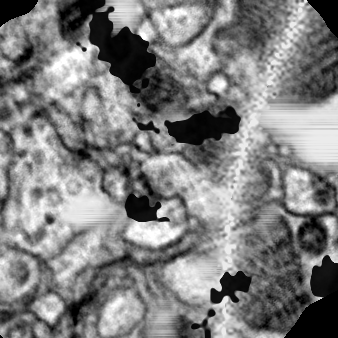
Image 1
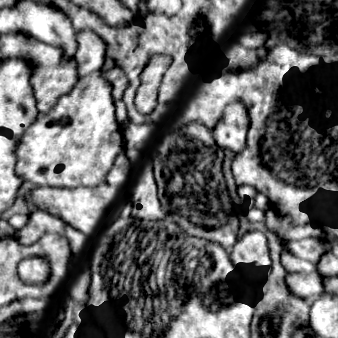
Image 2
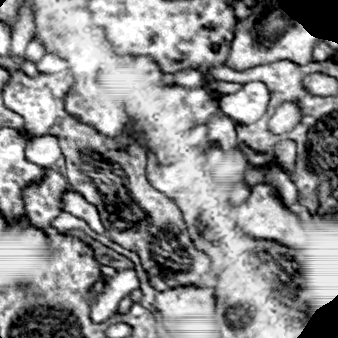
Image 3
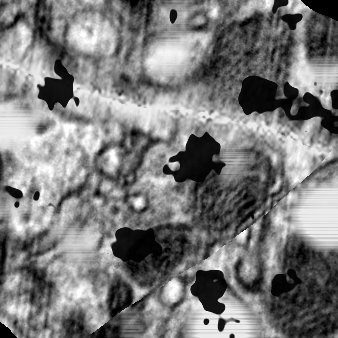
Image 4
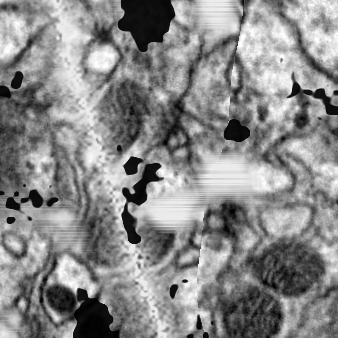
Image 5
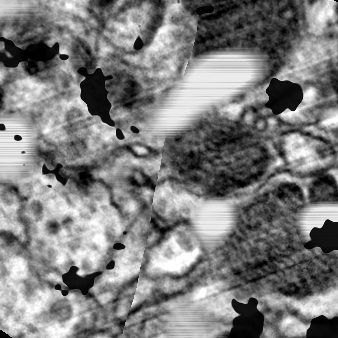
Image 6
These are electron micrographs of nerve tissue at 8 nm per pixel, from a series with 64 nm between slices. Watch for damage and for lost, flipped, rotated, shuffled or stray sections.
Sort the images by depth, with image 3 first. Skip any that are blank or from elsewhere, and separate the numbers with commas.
3, 5, 4, 1, 6, 2

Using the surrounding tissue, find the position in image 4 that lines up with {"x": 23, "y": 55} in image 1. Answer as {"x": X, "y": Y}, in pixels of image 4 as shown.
{"x": 25, "y": 293}

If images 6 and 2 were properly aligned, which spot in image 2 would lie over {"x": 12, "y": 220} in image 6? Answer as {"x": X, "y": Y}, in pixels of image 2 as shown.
{"x": 49, "y": 86}

